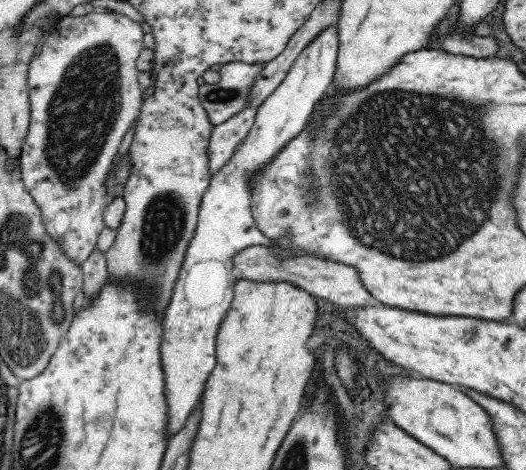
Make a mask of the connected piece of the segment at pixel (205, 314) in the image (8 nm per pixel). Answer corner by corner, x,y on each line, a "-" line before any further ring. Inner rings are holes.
338,23
316,34
312,42
300,52
294,64
290,67
286,78
280,86
258,107
254,124
245,138
245,141
237,148
237,151
229,158
229,162
223,166
214,176
203,194
199,208
199,217
195,233
193,234
186,250
178,278
176,279
173,293
162,318
162,342
160,342
160,362
164,372
165,402
168,406
168,422
166,422
167,442
170,442
182,427
188,417
201,406
204,398
206,382
212,376
212,370
216,366
215,355
216,336
224,315
230,308
234,296
234,287
238,278
232,256
248,246
262,244
272,246
270,239
264,237
255,226
254,217
250,212
250,187
248,178
258,173
272,158
278,154
286,142
290,142
296,134
300,134
308,122
315,105
327,94
332,87
336,72
338,58

